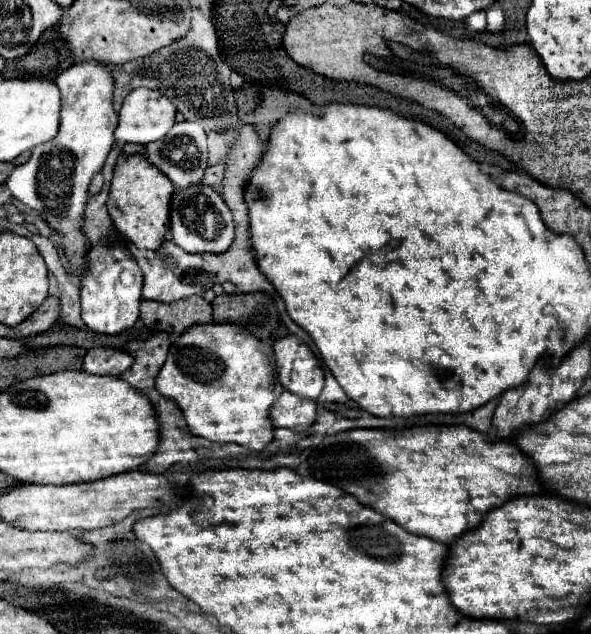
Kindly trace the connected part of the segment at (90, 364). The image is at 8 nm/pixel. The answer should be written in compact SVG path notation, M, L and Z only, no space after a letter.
M90 349L84 357L82 369L94 375L118 377L132 365L132 357L120 349Z

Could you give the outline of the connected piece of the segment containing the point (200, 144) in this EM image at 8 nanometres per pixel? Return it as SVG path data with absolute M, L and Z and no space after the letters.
M182 121L176 123L168 135L156 143L148 143L146 145L146 153L144 157L154 163L162 173L166 173L170 177L170 181L178 187L178 189L186 189L192 185L198 185L202 179L202 173L208 165L208 149L206 149L206 133L204 129L194 123L194 121Z

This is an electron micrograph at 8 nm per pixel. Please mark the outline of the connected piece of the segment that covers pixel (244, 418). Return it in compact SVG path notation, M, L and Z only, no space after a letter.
M232 323L194 325L178 337L178 347L170 347L168 359L156 377L156 391L180 407L192 435L216 443L238 443L250 451L262 451L274 437L268 409L284 391L280 383L274 381L274 369L272 347L252 337L246 329Z

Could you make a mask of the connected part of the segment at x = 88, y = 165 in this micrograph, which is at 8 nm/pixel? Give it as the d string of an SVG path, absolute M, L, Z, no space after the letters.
M82 61L62 71L54 83L60 89L62 99L60 129L52 141L32 149L30 159L12 171L6 187L18 201L44 217L48 227L62 237L60 247L70 265L68 273L82 279L88 265L88 247L84 245L84 209L88 201L88 187L92 177L102 171L114 145L118 115L112 109L112 75L108 65Z

